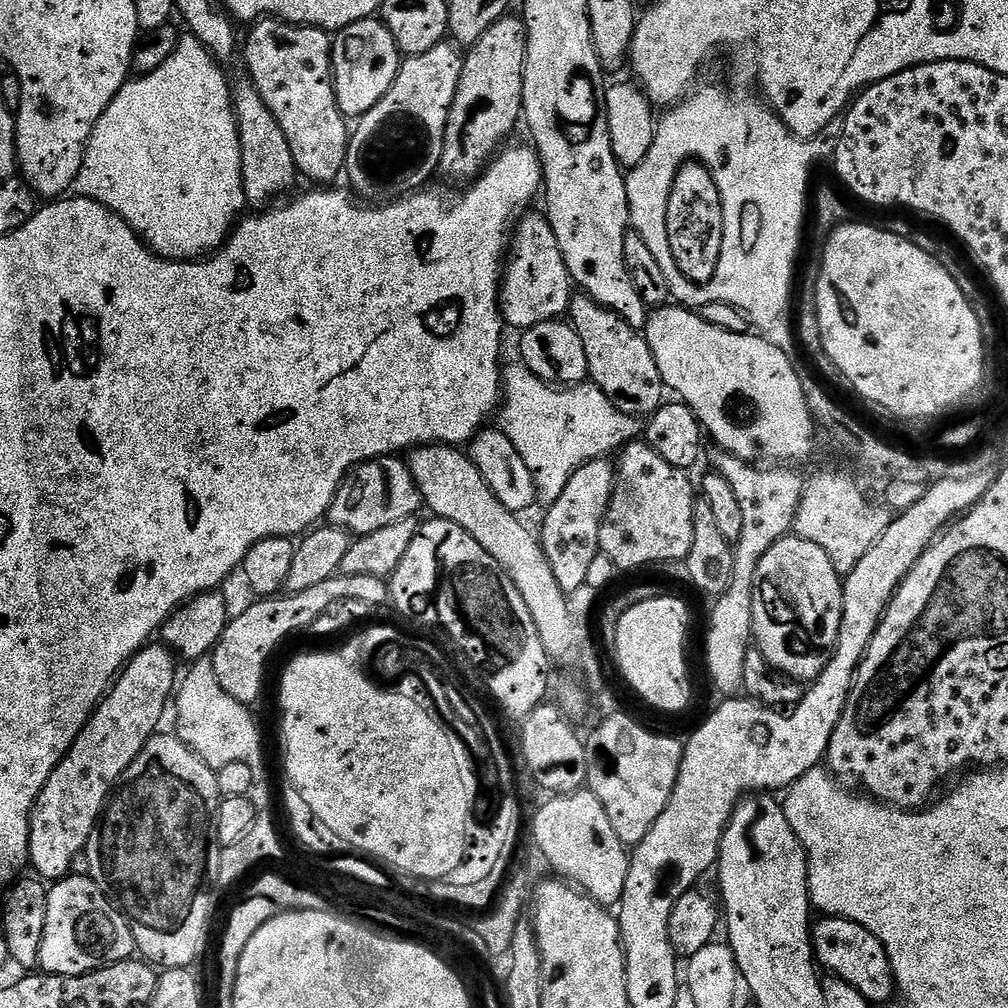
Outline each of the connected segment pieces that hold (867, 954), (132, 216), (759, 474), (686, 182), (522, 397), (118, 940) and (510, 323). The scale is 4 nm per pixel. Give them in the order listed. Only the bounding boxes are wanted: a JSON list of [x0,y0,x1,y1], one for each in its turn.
[[812,916,897,1005],[74,35,246,262],[708,455,806,698],[666,161,724,286],[498,362,645,506],[38,874,137,976],[500,211,574,330]]

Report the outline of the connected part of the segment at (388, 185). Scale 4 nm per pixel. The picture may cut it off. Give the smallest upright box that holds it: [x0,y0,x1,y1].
[344,42,465,206]

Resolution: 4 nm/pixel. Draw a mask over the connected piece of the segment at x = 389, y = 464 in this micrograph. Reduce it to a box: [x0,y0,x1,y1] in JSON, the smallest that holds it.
[326,456,421,538]

